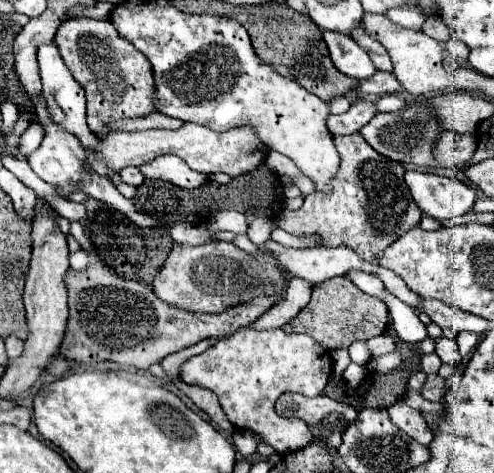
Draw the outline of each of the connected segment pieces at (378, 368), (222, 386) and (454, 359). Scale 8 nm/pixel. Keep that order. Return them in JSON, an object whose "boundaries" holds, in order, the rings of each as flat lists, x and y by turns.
{"boundaries":[[[386,353,386,355,380,355,380,357,374,357,370,363,368,363,368,369,374,371,374,373,390,373,394,369,398,369,402,365,402,357,400,353]],[[250,327,238,329,236,333,220,339,216,345,212,345,204,353,188,359,180,367,182,381,186,381,188,385,200,385,200,387,210,389,212,393,218,395,220,405,222,405,228,421,236,429,248,429,248,431,256,433,260,437,260,441,272,445,276,449,276,453,282,453,282,455,306,447,312,441,312,433,302,419,280,417,274,409,276,399,286,391,302,393,302,395,308,395,308,397,322,395,330,375,332,375,332,357,324,347,320,347,320,343,316,343,308,335,284,333,280,327,278,329,264,329,264,331,250,329]],[[440,337,436,341,436,355,448,363,448,365,458,365,460,363,460,353,458,353,458,345,454,339,446,339,446,337]]]}

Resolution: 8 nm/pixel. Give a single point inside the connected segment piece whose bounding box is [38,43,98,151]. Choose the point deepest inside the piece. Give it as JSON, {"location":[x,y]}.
{"location":[65,96]}

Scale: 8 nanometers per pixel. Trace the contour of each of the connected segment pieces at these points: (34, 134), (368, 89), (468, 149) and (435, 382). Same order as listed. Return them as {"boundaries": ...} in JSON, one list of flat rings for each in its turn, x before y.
{"boundaries":[[[32,125,28,127,26,133,22,133,18,141,18,149,20,153,32,153,40,147,40,143,42,143,42,125]],[[376,71,370,79,360,81,358,91,356,91,359,98,370,102,377,102,384,93,388,93,388,95,402,93,400,81,392,73,386,73,386,71]],[[442,133,434,145,434,159,440,167,462,167,476,151,476,137,470,133]],[[432,373,432,375,428,375,420,393,426,401,442,401,444,395,448,393,448,381,442,375]]]}

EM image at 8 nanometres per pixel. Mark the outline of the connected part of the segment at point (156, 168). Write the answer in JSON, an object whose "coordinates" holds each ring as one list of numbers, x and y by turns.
{"coordinates":[[164,155,154,159,154,163,146,163,140,167,140,171,144,173,144,177,150,179,162,179,168,181,180,189,196,189,202,183,206,183,208,175,202,175,198,171,192,171,182,159,178,159,176,155]]}

